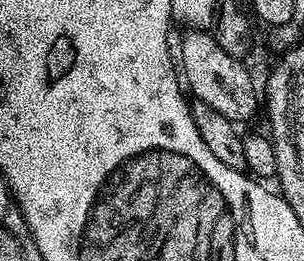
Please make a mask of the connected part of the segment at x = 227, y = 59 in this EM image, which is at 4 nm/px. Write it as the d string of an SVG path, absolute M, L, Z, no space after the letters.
M189 30L186 33L181 40L179 68L188 91L193 91L192 95L211 106L211 110L219 110L223 118L234 122L251 119L257 108L259 112L259 88L258 85L257 88L253 85L248 70L241 65L244 63L238 57L227 54L227 50L223 50L223 46L215 42L212 31Z

